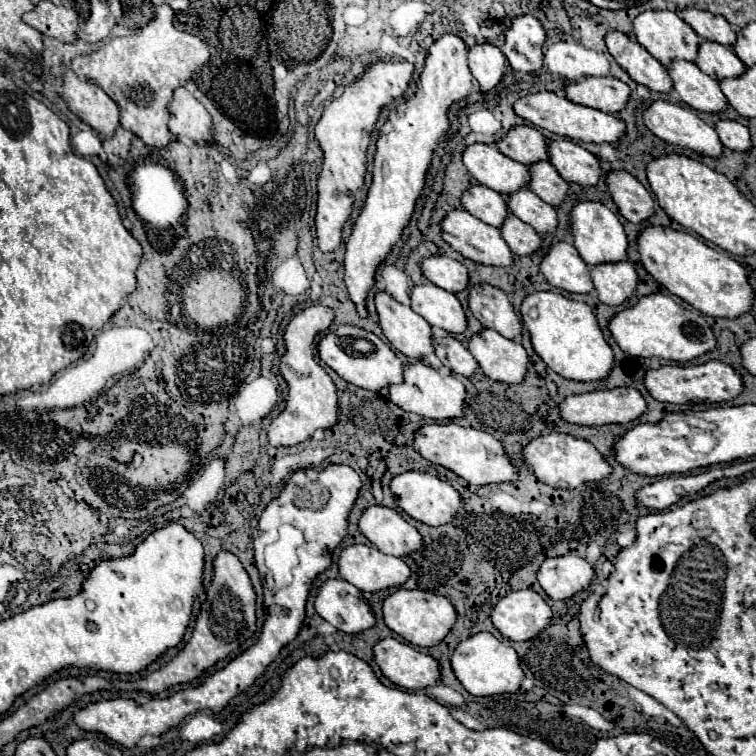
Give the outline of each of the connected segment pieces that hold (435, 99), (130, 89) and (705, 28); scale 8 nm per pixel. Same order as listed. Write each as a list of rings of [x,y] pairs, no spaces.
[[[444,34],[438,40],[434,40],[434,44],[426,50],[426,62],[416,84],[414,96],[406,102],[396,104],[390,110],[386,124],[380,128],[374,154],[372,186],[354,222],[344,256],[344,280],[360,316],[366,316],[364,300],[368,296],[370,286],[374,284],[374,272],[378,264],[388,256],[390,248],[396,244],[396,240],[402,234],[402,228],[408,224],[414,212],[436,142],[448,130],[446,112],[452,102],[466,98],[472,90],[474,76],[468,68],[466,54],[466,44],[458,34]]]
[[[172,18],[150,20],[140,34],[114,38],[88,56],[76,56],[72,70],[80,80],[98,84],[120,108],[120,124],[140,136],[146,146],[164,148],[172,134],[168,130],[168,104],[172,92],[184,86],[210,58],[208,46],[186,32],[174,28]]]
[[[684,8],[680,12],[682,20],[694,28],[694,32],[706,40],[714,40],[724,46],[732,46],[736,42],[736,32],[730,28],[724,16],[716,16],[708,10]]]

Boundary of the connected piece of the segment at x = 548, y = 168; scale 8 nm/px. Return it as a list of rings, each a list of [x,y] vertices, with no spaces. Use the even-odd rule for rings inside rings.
[[[538,160],[536,164],[530,164],[528,170],[530,170],[528,188],[536,196],[540,196],[544,202],[552,206],[558,206],[564,202],[564,198],[568,196],[568,184],[548,160]]]

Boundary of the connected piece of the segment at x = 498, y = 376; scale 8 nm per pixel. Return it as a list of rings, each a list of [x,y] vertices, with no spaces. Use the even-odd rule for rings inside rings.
[[[484,328],[468,342],[470,354],[480,364],[482,372],[498,382],[518,384],[524,380],[528,354],[522,344],[504,338],[492,328]]]

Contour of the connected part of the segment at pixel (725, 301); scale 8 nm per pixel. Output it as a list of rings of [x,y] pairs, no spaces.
[[[646,226],[640,230],[636,246],[646,272],[668,292],[692,304],[696,310],[722,318],[738,318],[748,312],[752,288],[748,284],[746,270],[730,254],[718,252],[700,238],[668,226]]]

